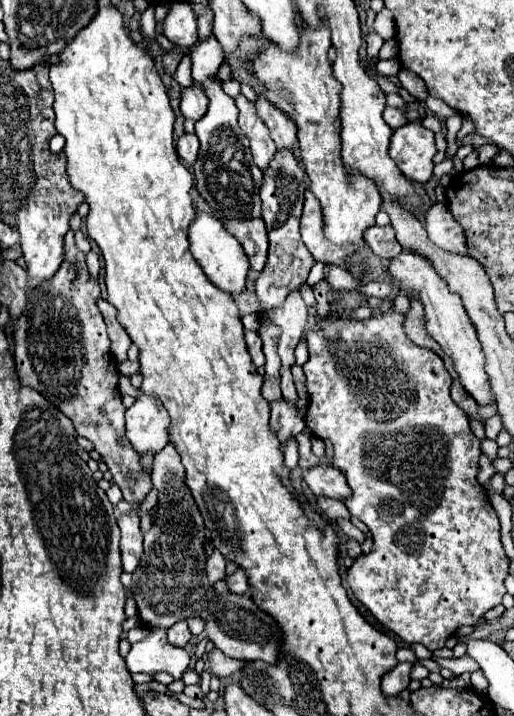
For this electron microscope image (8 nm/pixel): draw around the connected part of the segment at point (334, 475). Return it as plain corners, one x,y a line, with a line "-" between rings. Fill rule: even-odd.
320,463
304,473
304,481
312,489
316,497
330,497
330,499
346,499
352,495
352,489
346,483
346,477
340,469

